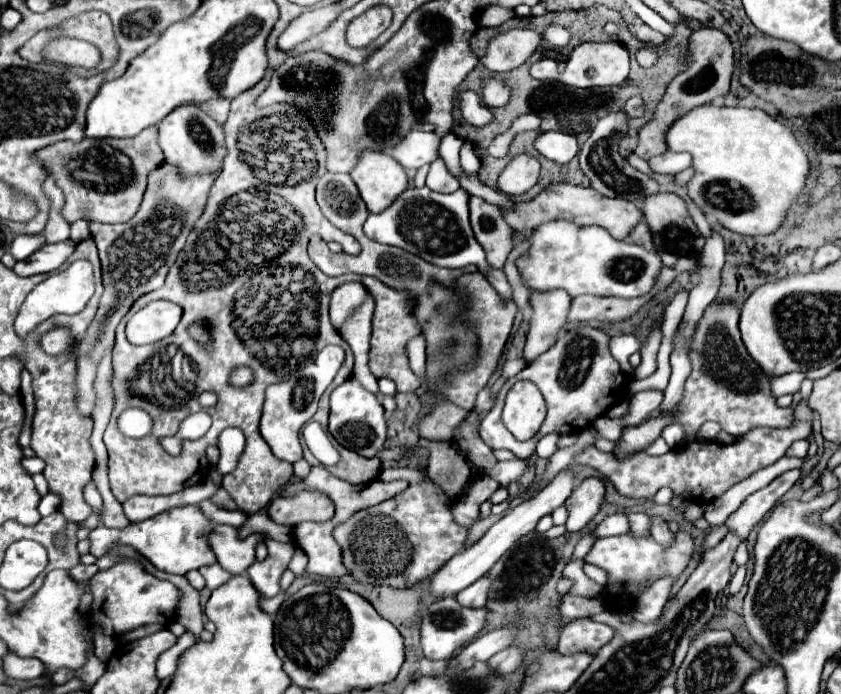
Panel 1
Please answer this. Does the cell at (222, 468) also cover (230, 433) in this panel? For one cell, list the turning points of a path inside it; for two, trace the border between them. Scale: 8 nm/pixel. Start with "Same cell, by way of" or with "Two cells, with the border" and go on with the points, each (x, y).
Same cell, by way of (227, 451)

